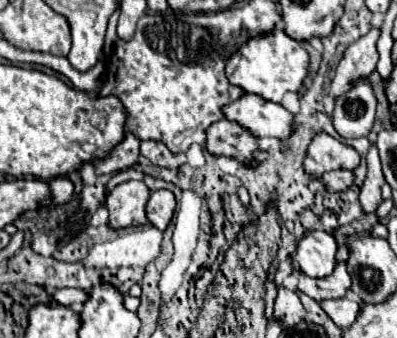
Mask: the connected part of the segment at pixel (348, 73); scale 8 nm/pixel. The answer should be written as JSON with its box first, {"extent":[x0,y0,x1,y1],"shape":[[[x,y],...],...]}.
{"extent":[330,26,380,98],"shape":[[[372,26],[366,36],[362,36],[360,40],[356,40],[354,44],[350,44],[346,48],[346,52],[336,68],[336,78],[330,88],[330,94],[334,98],[344,94],[358,76],[368,76],[376,70],[376,62],[378,62],[376,42],[378,42],[378,38],[380,38],[380,28]]]}

